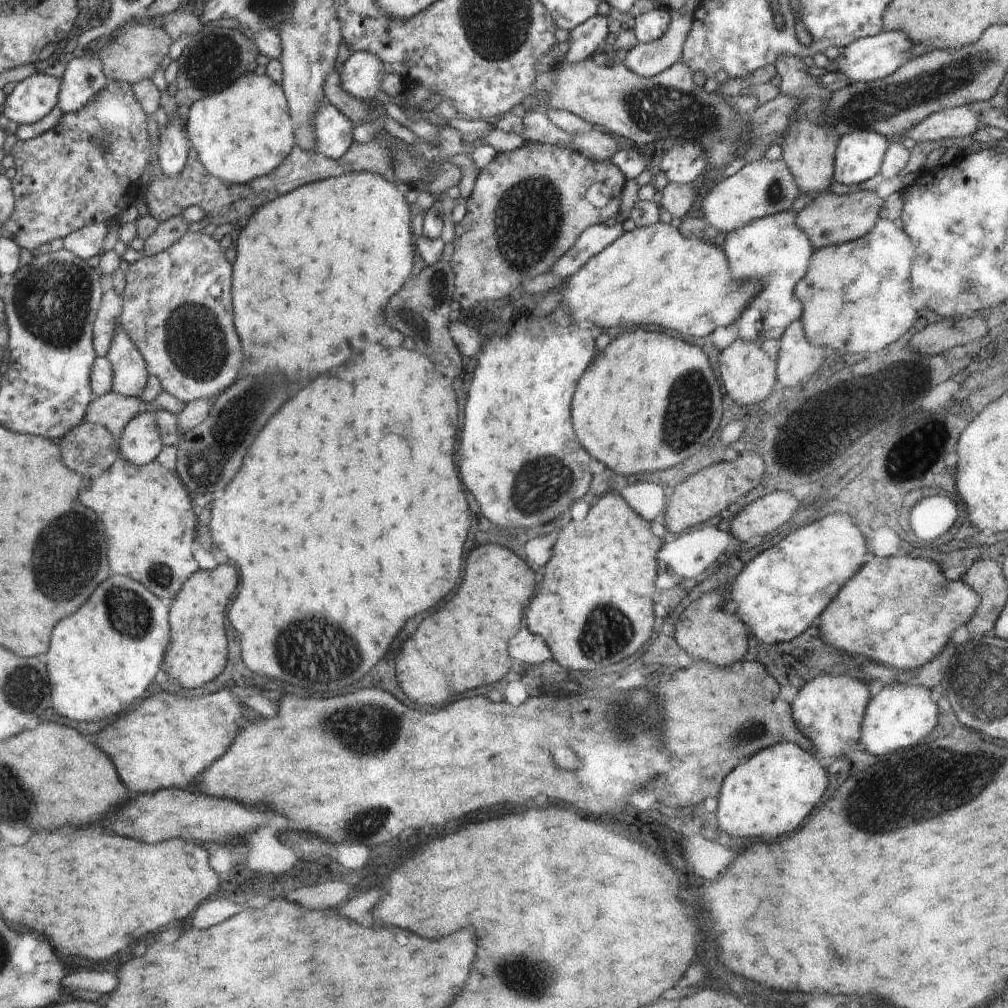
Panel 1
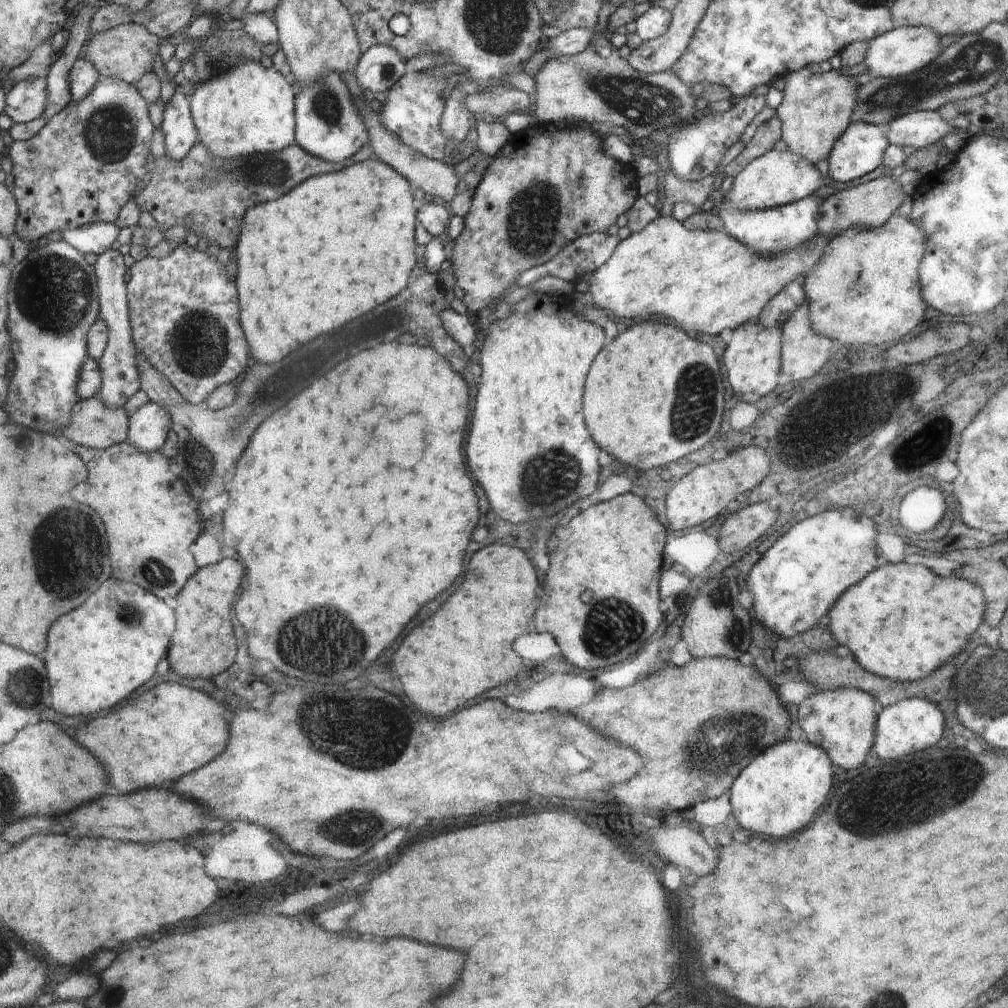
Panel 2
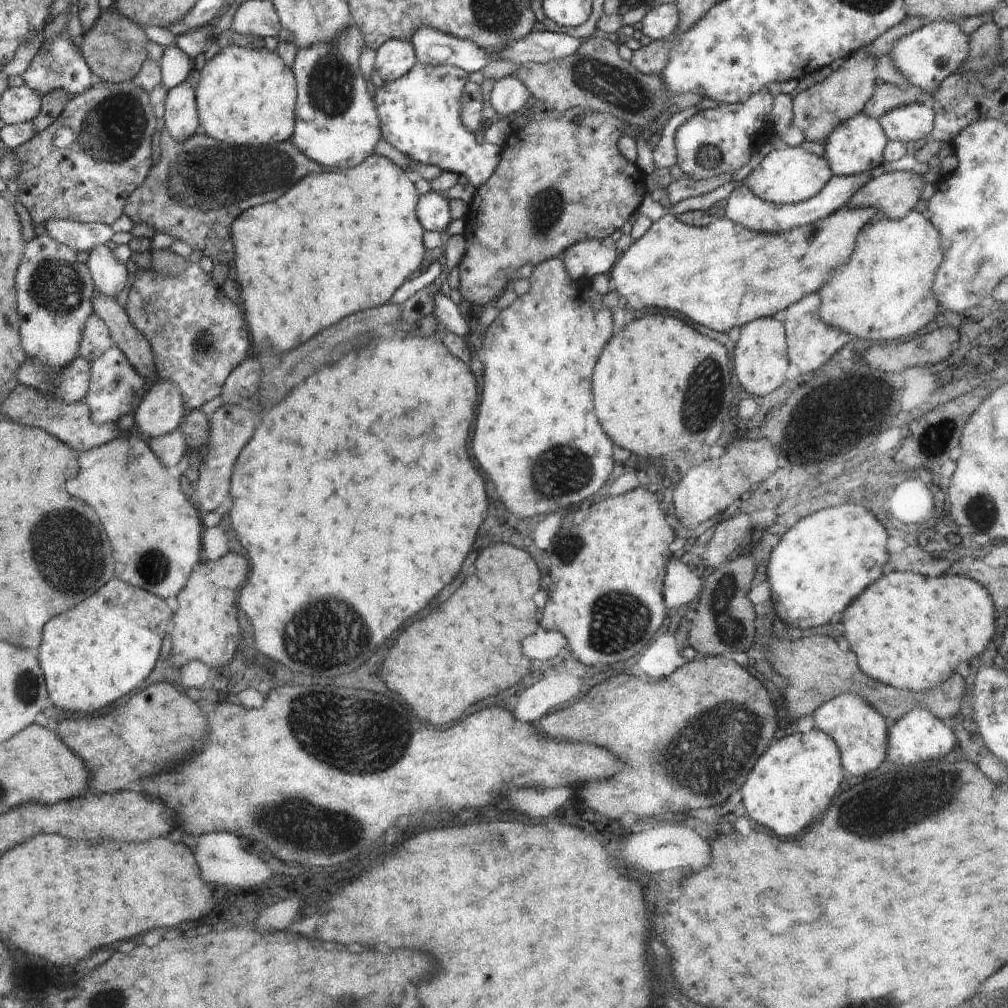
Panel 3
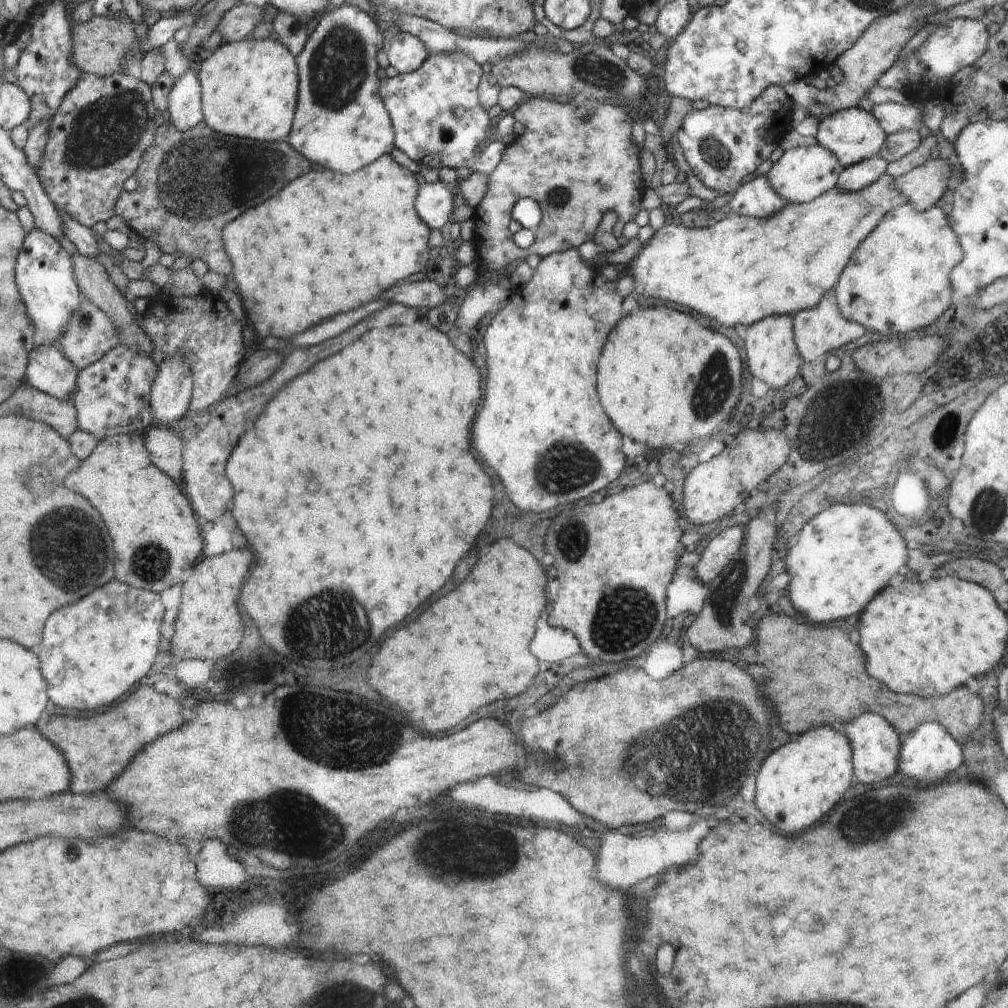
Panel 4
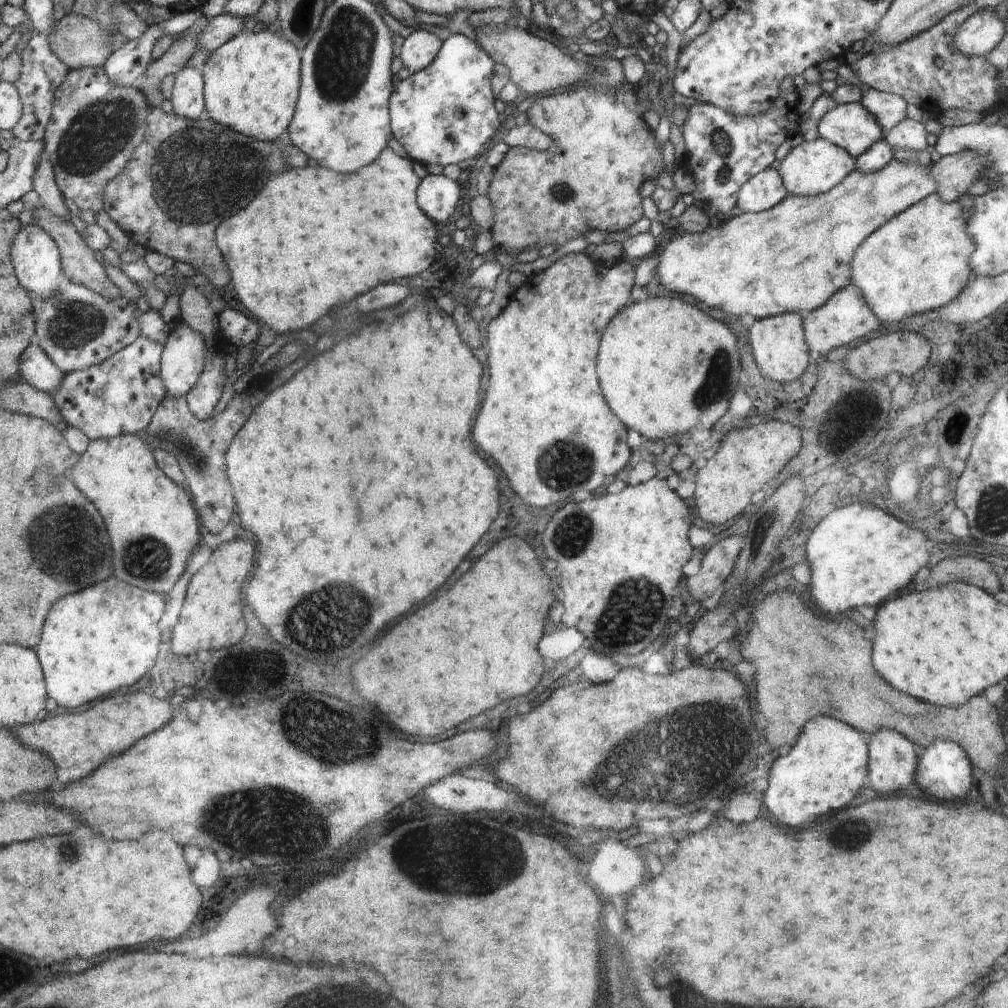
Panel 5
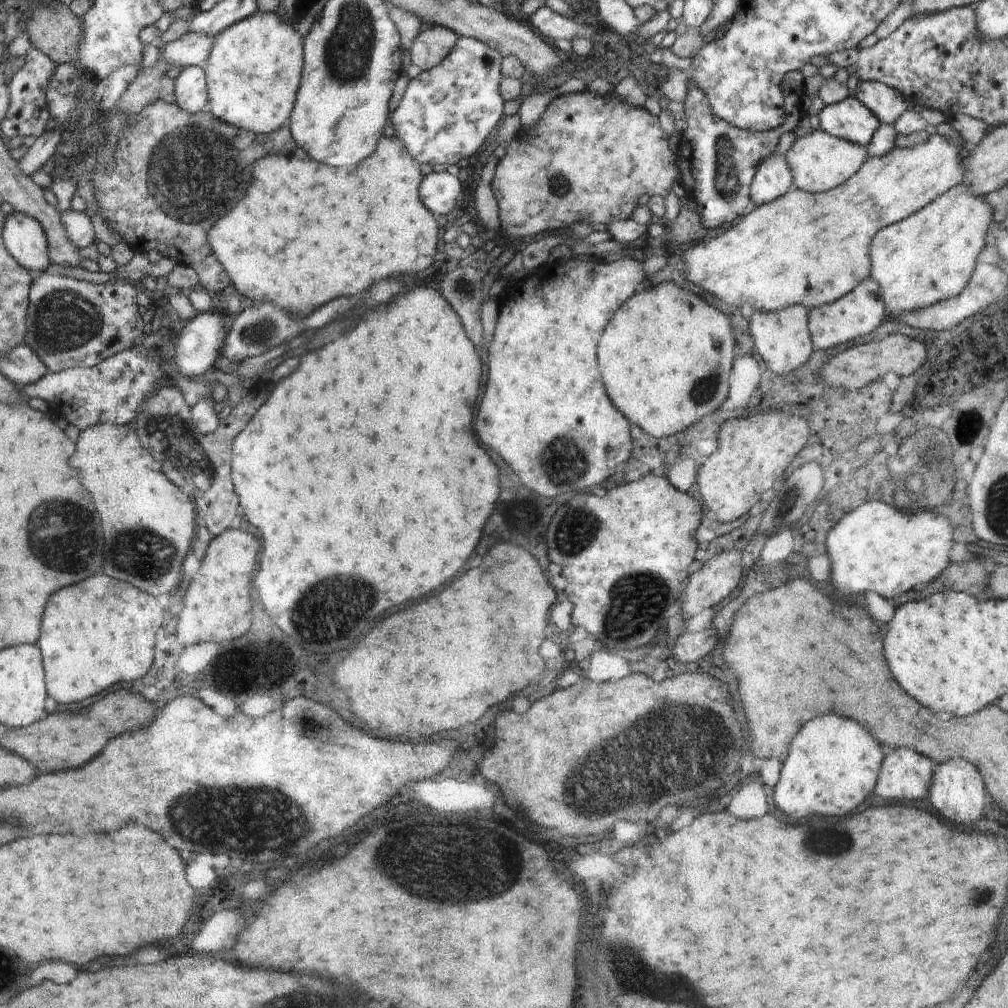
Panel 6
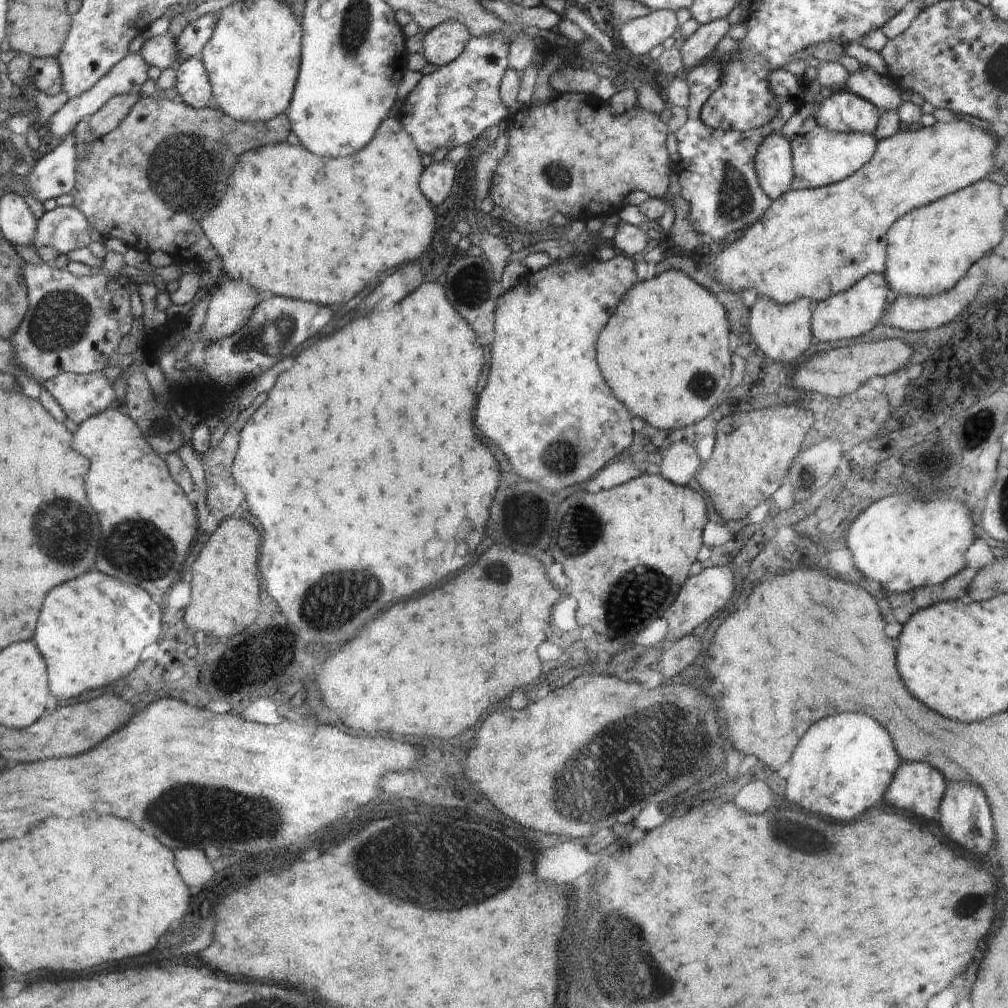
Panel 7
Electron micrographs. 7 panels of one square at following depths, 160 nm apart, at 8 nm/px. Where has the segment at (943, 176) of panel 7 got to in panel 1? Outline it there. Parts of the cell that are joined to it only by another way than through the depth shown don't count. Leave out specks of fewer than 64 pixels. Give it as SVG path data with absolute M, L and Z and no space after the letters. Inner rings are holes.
M658 221L650 226L635 228L631 232L624 232L612 244L609 244L600 254L592 257L576 274L568 277L564 284L559 288L562 292L562 300L560 305L565 306L566 313L573 318L572 325L578 325L580 320L591 320L598 328L614 328L614 326L662 326L666 330L676 330L684 336L694 336L694 338L704 338L708 334L712 334L716 328L720 326L733 325L737 318L743 313L743 310L751 303L751 300L761 290L760 281L736 281L731 275L731 266L728 257L723 251L722 246L715 245L710 241L699 238L684 238L684 235L670 223Z

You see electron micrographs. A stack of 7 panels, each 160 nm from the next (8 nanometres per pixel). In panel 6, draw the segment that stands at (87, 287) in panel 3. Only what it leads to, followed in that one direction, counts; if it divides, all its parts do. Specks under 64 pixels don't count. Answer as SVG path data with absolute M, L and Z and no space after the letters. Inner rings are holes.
M22 212L8 215L3 240L7 251L32 274L46 271L50 252L47 234L34 218Z

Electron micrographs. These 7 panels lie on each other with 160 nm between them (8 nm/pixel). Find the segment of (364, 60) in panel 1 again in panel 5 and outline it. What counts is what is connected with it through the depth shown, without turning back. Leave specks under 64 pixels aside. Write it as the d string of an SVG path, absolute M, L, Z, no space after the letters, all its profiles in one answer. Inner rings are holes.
M425 29L406 34L400 58L411 73L424 70L435 58L443 42Z

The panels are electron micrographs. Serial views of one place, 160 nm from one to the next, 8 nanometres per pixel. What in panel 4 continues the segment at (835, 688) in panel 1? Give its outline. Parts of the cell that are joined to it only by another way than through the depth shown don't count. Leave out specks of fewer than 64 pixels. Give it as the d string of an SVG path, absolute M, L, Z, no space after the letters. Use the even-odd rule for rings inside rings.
M862 713L858 718L845 723L840 729L849 738L852 747L855 781L862 784L876 784L896 774L901 749L900 732L882 715Z

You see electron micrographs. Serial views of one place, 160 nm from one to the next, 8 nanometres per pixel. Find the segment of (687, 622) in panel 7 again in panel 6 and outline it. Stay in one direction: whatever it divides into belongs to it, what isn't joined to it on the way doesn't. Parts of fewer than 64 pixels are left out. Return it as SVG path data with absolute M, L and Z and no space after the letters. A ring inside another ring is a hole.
M723 552L712 556L706 562L703 561L703 567L696 573L689 575L688 585L682 602L682 614L685 620L690 620L696 614L700 614L703 609L715 607L721 600L727 596L735 595L743 583L744 563L741 552Z

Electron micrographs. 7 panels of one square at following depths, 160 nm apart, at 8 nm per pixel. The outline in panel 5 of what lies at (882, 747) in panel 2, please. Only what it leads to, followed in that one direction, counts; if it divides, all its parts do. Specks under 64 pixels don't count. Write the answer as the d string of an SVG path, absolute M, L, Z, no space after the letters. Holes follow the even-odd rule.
M936 739L930 746L918 751L915 783L922 791L942 800L964 800L968 796L973 785L974 766L958 743L948 739Z

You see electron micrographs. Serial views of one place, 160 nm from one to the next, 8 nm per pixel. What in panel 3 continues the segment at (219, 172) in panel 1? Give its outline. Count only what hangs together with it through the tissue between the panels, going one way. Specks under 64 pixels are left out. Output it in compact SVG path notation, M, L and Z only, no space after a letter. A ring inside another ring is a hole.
M238 45L227 46L211 59L201 61L196 70L196 102L199 103L199 123L203 134L228 144L252 147L270 146L290 140L294 132L297 82L294 82L295 74L292 74L277 51L270 51L265 46L262 50Z

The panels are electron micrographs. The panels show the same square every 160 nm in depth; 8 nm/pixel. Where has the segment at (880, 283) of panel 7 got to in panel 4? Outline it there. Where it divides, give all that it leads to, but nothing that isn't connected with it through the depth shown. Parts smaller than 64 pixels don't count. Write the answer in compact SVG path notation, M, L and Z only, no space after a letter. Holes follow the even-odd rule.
M834 289L824 293L822 300L815 307L804 309L793 315L794 340L801 358L804 358L806 362L812 362L812 359L824 356L826 352L836 351L841 346L850 344L852 340L860 338L866 331L867 328L864 325L848 320L841 313Z

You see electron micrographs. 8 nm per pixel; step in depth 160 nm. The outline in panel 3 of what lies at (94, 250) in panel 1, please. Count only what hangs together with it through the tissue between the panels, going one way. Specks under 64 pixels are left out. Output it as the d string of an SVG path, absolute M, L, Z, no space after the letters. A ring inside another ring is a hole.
M52 219L45 224L48 236L72 250L88 252L95 246L112 245L112 227L104 223L79 223L68 219Z

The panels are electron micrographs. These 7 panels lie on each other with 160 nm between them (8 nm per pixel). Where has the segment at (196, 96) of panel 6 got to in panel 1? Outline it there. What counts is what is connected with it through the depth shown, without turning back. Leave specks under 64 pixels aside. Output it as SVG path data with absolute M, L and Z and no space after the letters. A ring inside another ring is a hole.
M176 115L168 119L166 126L160 130L159 142L157 143L157 155L155 163L169 177L178 177L182 172L188 154L188 134L186 134L186 124Z

